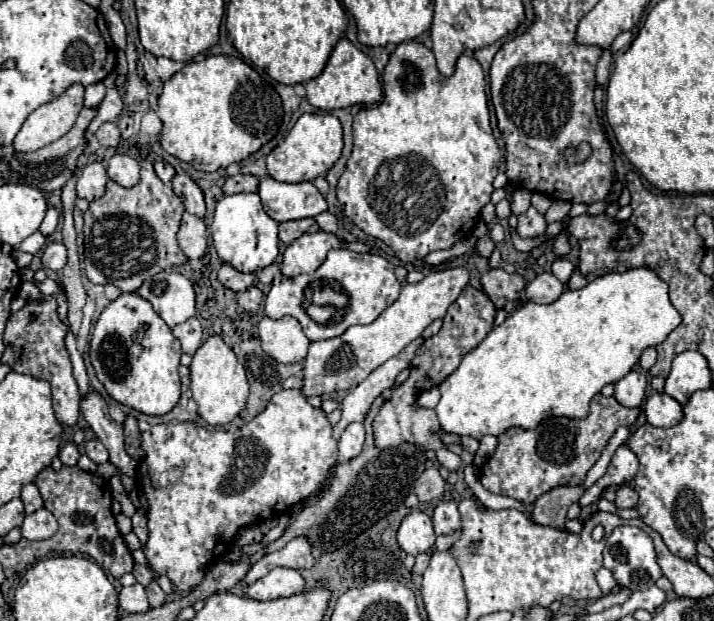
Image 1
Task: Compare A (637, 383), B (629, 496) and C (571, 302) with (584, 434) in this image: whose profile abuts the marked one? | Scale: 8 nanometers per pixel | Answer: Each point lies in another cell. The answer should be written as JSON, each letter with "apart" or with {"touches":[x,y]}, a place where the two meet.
{"A":{"touches":[624,405]},"B":"apart","C":{"touches":[553,416]}}

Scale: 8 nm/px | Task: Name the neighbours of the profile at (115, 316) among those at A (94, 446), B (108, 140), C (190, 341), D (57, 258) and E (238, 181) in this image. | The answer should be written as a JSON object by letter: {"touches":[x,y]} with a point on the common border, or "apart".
{"A":"apart","B":"apart","C":{"touches":[177,339]},"D":"apart","E":"apart"}

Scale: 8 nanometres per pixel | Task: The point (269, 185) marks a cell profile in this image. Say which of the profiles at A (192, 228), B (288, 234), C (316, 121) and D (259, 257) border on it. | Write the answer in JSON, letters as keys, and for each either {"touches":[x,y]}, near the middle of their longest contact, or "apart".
{"A":"apart","B":{"touches":[296,219]},"C":{"touches":[289,182]},"D":{"touches":[264,209]}}

